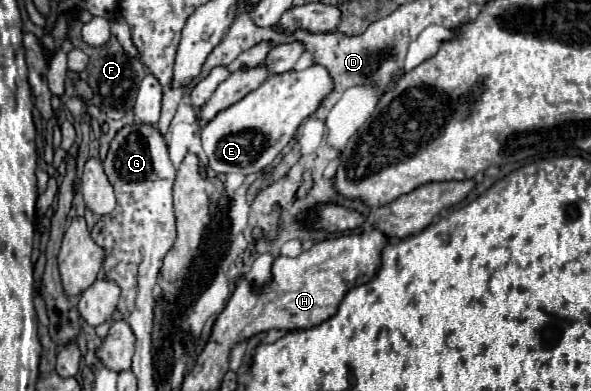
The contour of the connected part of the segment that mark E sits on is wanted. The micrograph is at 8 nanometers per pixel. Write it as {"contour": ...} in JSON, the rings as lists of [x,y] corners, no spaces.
{"contour":[[[311,65],[305,71],[289,71],[267,77],[267,81],[245,95],[245,99],[221,111],[201,129],[201,143],[207,155],[207,165],[215,173],[241,175],[265,169],[293,139],[301,121],[315,113],[315,109],[331,89],[333,81],[327,69],[321,65]]]}

